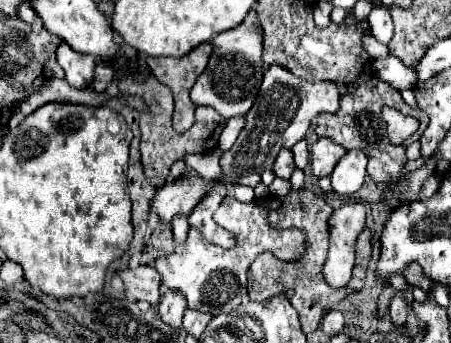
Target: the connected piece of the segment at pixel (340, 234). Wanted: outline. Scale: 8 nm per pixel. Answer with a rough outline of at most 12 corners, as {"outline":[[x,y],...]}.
{"outline":[[363,203],[333,209],[323,279],[349,285],[355,241],[365,229]]}

